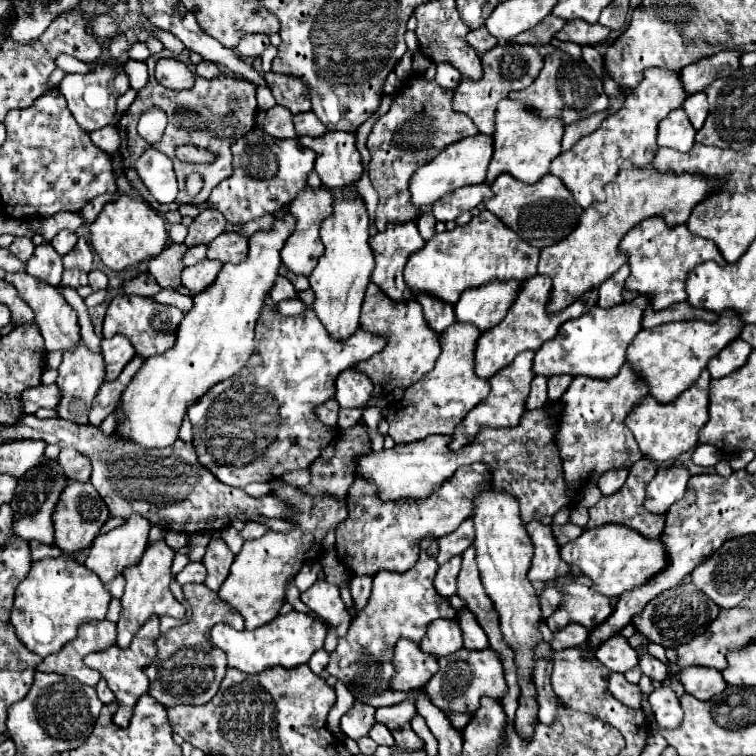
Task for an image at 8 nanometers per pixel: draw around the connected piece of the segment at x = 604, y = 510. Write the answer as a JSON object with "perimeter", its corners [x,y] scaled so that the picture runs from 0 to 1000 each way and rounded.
{"perimeter":[[[847,607],[839,612],[839,618],[833,618],[833,626],[831,626],[831,634],[828,639],[823,642],[820,649],[815,649],[812,655],[807,657],[796,657],[783,673],[780,673],[780,689],[778,689],[778,700],[780,697],[791,697],[791,694],[802,694],[802,692],[820,692],[820,694],[828,694],[839,702],[844,702],[847,708],[852,708],[854,713],[870,713],[876,708],[876,700],[878,700],[878,681],[865,681],[865,679],[857,679],[852,673],[852,655],[854,655],[854,642],[860,639],[860,634],[868,628],[868,615],[860,610],[860,607]]]}

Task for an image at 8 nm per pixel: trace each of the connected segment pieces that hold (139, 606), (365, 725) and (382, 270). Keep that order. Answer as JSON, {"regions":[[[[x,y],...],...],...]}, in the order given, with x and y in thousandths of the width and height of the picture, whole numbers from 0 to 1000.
{"regions":[[[[204,716],[193,724],[188,739],[183,747],[177,750],[169,750],[164,755],[164,766],[167,766],[167,779],[164,779],[164,787],[159,792],[161,798],[161,808],[159,808],[159,819],[156,819],[156,848],[153,853],[167,858],[175,848],[175,843],[183,837],[183,832],[201,816],[201,813],[209,813],[209,816],[217,816],[217,813],[225,813],[225,816],[233,816],[233,819],[241,819],[246,813],[246,806],[238,795],[233,795],[233,790],[228,787],[225,782],[225,769],[228,769],[228,737],[230,737],[230,729],[217,718],[217,716]]],[[[471,927],[468,935],[452,948],[450,954],[450,964],[468,980],[474,980],[476,975],[487,972],[489,962],[497,956],[495,954],[495,935],[487,930],[476,930]]],[[[537,292],[532,298],[516,298],[516,300],[511,300],[511,306],[497,308],[495,313],[489,313],[489,327],[492,327],[495,343],[497,343],[497,353],[492,358],[489,372],[497,374],[521,398],[545,396],[542,385],[537,385],[537,374],[532,374],[532,356],[534,356],[540,340],[561,327],[561,316],[556,313],[556,308],[550,303],[550,295],[548,292]]]]}

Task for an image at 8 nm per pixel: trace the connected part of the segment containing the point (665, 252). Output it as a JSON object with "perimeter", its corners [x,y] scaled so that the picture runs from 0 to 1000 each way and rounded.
{"perimeter":[[[873,287],[854,290],[847,298],[841,298],[836,306],[831,306],[820,319],[817,329],[831,340],[831,351],[833,351],[833,366],[828,369],[825,377],[849,390],[860,390],[860,401],[865,411],[907,398],[905,369],[907,361],[915,358],[923,348],[931,345],[947,345],[950,351],[960,348],[942,319],[913,311],[907,298],[894,298],[892,303],[886,303]]]}

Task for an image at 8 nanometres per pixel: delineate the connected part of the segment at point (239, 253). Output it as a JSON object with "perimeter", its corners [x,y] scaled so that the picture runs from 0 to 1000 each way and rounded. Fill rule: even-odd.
{"perimeter":[[[296,306],[275,324],[275,343],[288,343],[294,348],[320,348],[325,337],[328,316],[312,306]]]}

